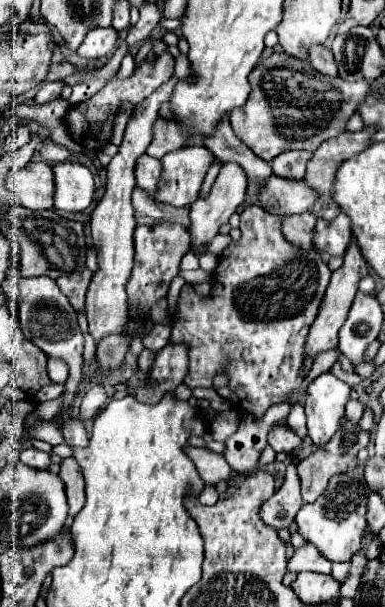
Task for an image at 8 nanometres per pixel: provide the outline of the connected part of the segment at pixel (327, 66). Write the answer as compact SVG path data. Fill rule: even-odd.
M324 45L310 47L310 63L312 63L314 69L320 71L322 75L338 77L338 67L336 67L336 61L334 61L332 53L328 51L328 47L324 47Z

